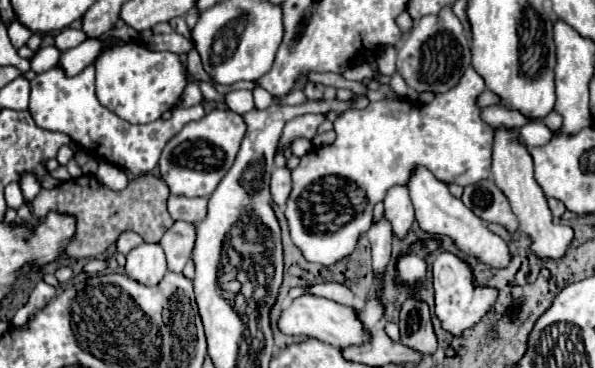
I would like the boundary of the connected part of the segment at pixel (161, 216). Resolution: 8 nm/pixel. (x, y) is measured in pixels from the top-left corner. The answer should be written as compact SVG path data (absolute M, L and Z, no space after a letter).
M91 173L63 181L53 189L41 189L31 203L31 209L35 217L43 217L51 209L75 215L77 235L67 245L67 255L73 259L83 259L105 253L107 247L115 243L123 231L135 231L149 243L159 241L163 233L173 225L173 219L167 213L167 197L169 187L161 177L155 177L153 173L135 177L123 191L111 191L109 187L103 187L103 183L99 183L99 179Z

